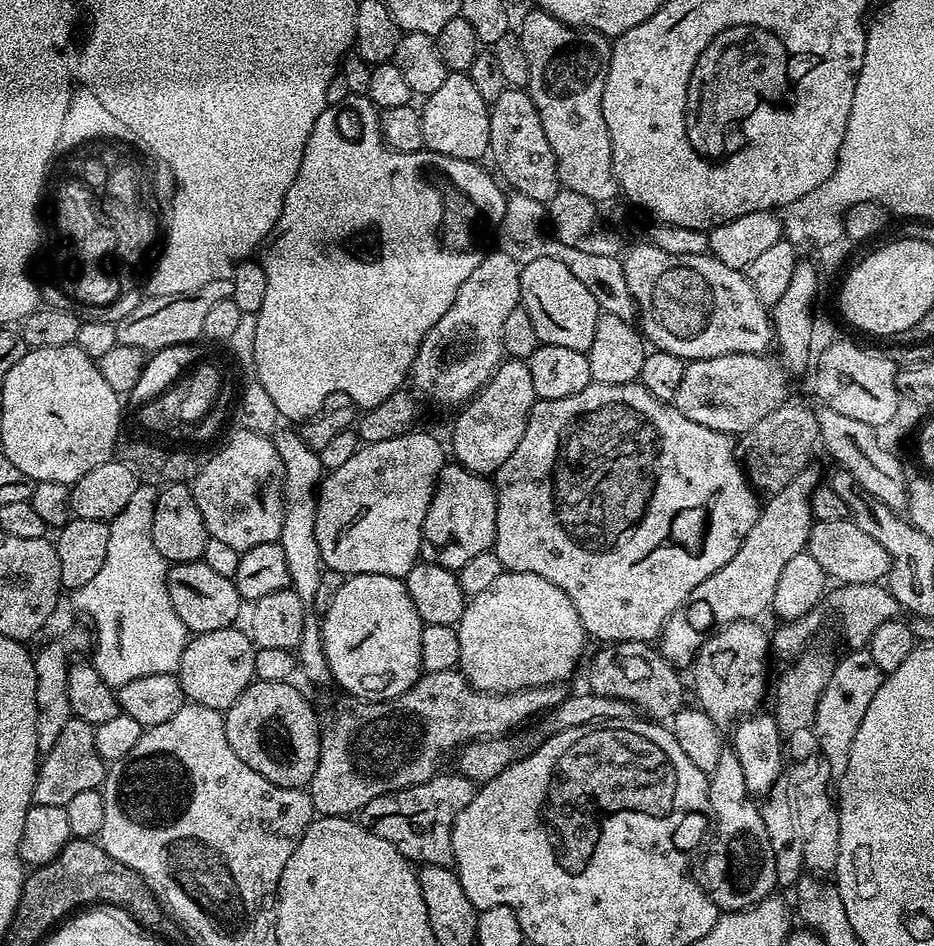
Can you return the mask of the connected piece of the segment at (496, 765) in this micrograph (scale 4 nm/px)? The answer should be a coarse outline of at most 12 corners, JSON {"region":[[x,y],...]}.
{"region":[[591,690],[543,713],[529,736],[472,740],[459,775],[477,786],[562,730],[633,719],[625,700]]}

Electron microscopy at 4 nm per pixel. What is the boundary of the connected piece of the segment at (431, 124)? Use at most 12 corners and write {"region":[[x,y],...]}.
{"region":[[448,72],[420,108],[437,157],[489,155],[490,104]]}

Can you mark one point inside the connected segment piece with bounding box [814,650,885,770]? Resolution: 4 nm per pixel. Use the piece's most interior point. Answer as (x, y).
(854, 680)

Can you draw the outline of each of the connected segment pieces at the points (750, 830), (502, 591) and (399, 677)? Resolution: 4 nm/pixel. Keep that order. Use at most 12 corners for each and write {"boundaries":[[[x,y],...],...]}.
{"boundaries":[[[741,763],[709,775],[702,887],[721,913],[773,895],[776,864]],[[504,571],[455,629],[497,694],[567,681],[586,641],[554,582]],[[349,575],[320,626],[335,687],[392,700],[422,675],[401,577]]]}

